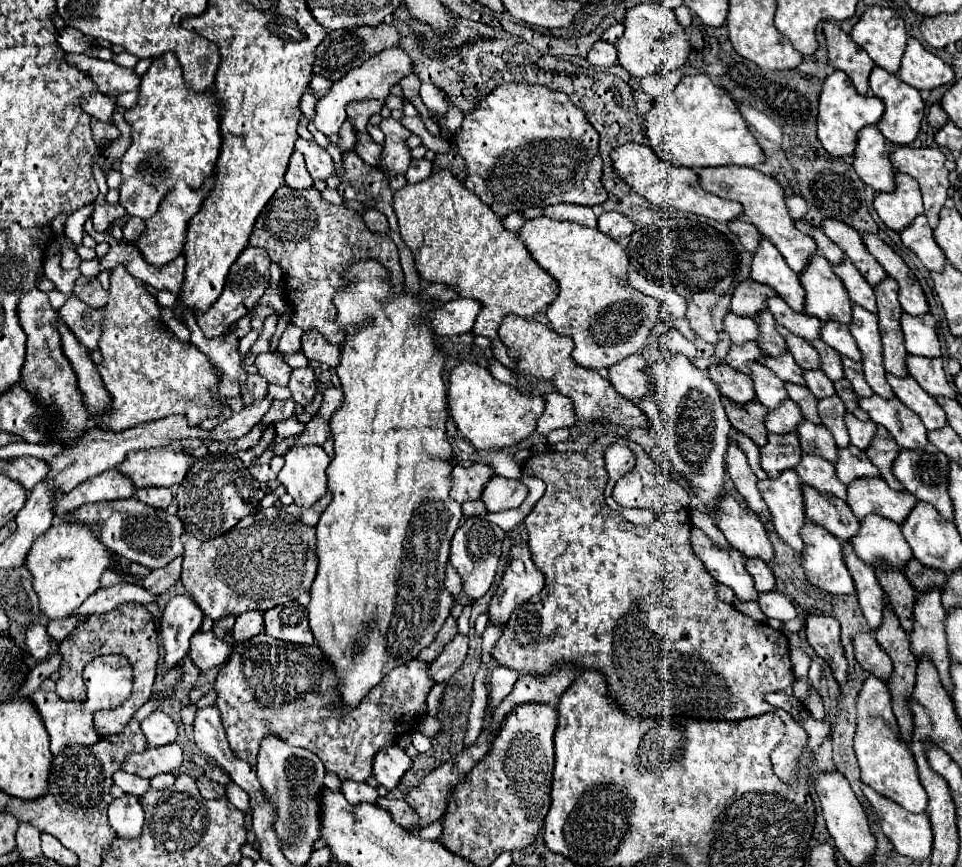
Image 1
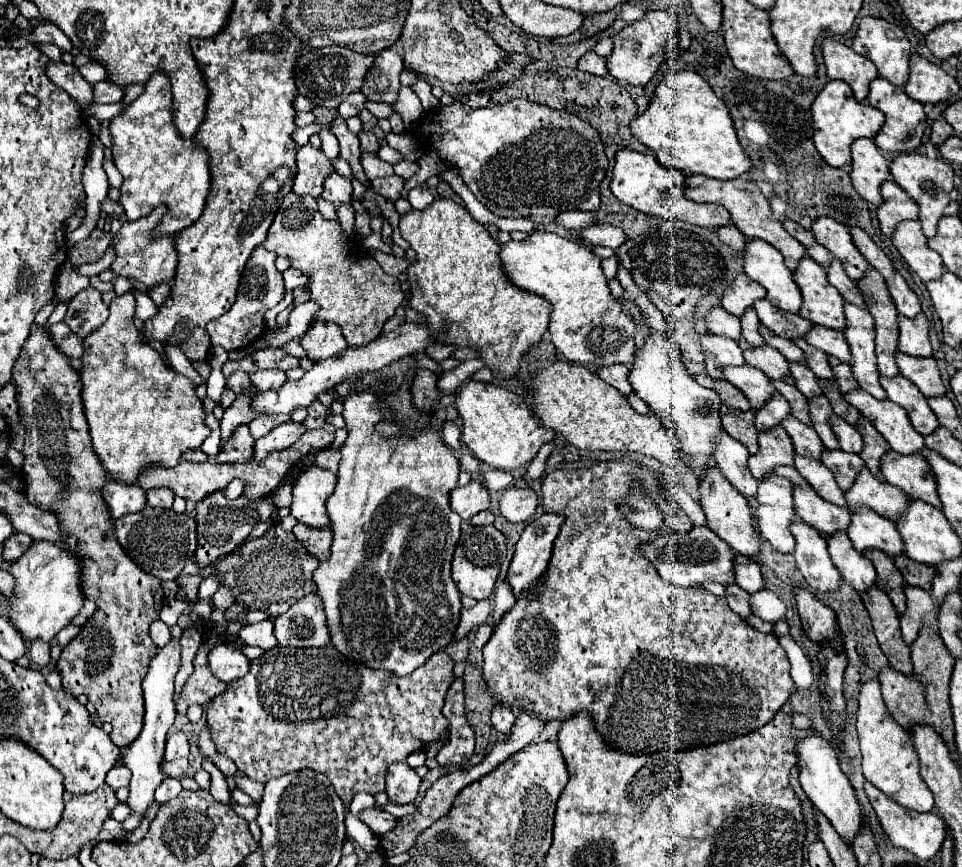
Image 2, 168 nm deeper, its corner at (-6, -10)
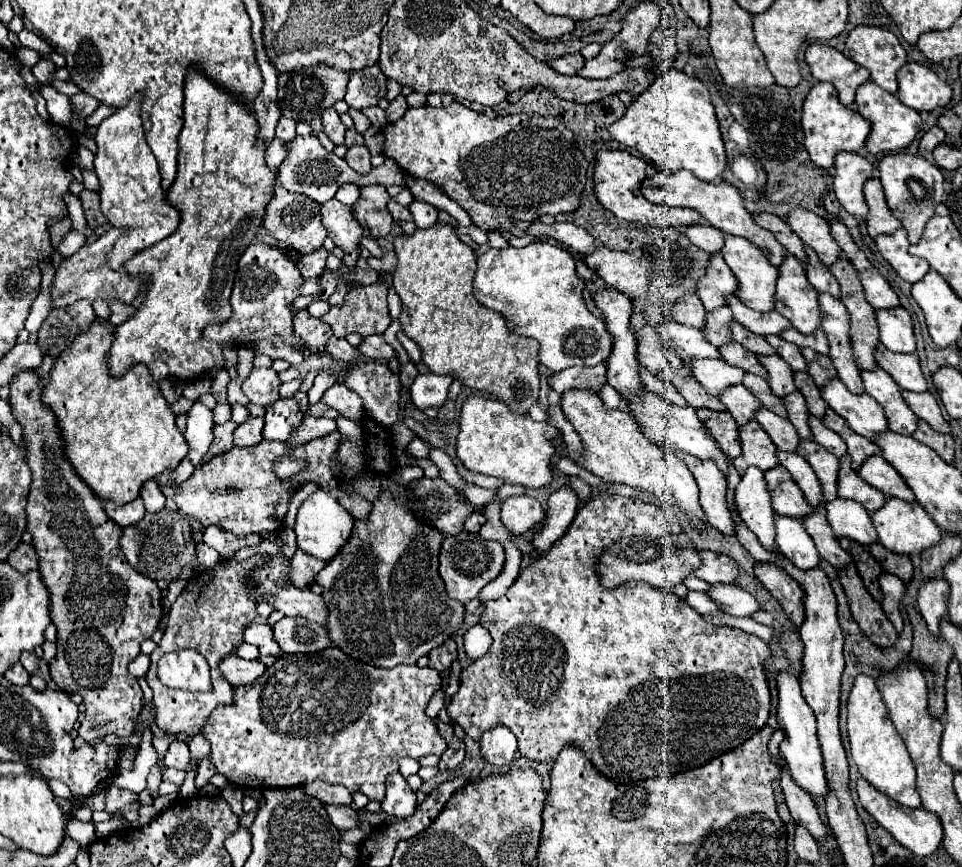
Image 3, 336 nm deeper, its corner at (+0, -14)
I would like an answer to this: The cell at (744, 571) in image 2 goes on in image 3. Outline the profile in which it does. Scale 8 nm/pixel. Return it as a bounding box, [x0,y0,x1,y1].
[693,551,739,585]

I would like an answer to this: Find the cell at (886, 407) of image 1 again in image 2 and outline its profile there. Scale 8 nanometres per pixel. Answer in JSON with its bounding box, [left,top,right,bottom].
[843,389,923,455]

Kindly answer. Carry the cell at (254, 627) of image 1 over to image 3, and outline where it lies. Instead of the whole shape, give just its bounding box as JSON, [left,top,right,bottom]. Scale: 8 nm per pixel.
[245,623,281,655]

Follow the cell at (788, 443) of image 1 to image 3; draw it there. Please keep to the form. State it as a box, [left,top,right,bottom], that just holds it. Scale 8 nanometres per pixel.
[733,419,779,475]

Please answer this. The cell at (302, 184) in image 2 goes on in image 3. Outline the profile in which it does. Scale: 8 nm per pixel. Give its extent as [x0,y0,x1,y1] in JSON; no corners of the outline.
[277,135,405,203]

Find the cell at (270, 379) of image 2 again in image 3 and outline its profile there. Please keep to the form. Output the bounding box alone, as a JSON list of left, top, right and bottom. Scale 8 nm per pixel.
[243,367,279,407]

